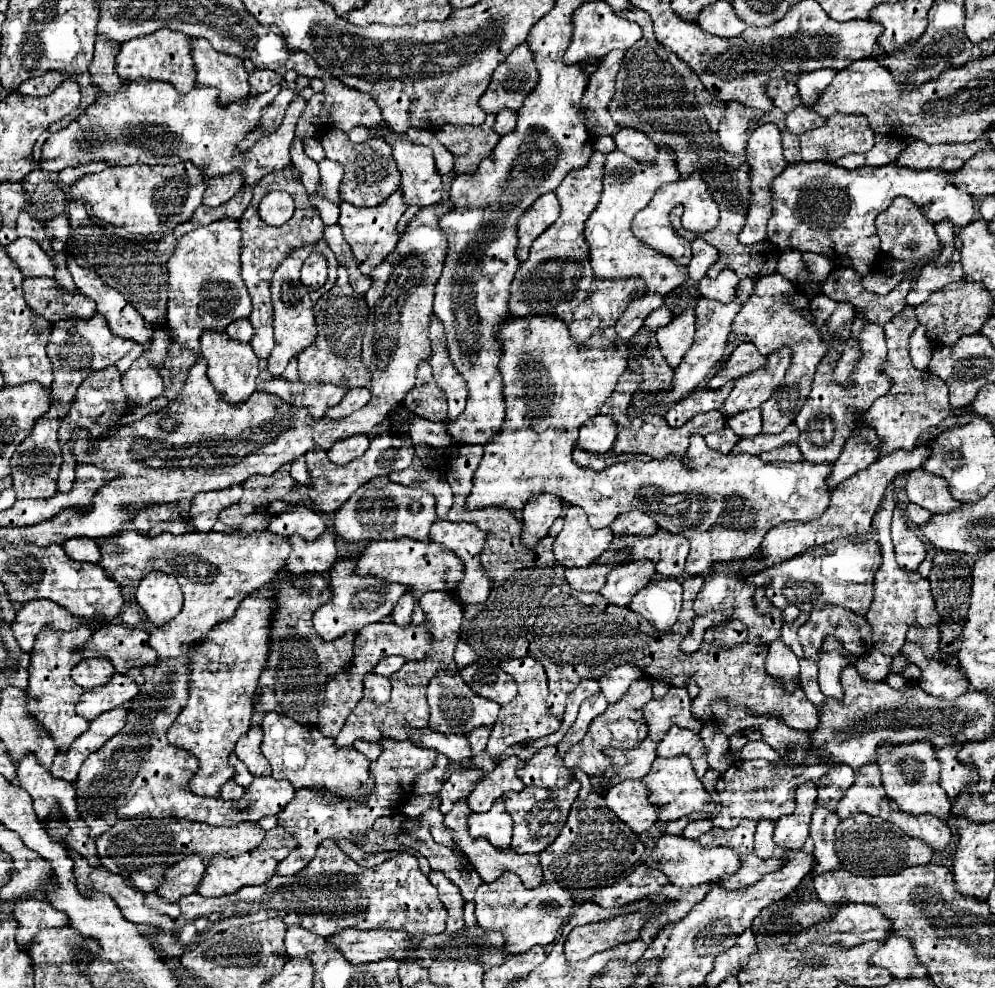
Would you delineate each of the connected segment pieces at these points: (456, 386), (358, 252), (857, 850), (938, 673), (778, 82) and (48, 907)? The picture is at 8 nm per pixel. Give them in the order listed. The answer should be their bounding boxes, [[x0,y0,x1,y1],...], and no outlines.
[[429,319,467,419],[339,191,407,275],[835,813,933,875],[903,643,967,699],[767,79,801,113],[11,897,69,947]]

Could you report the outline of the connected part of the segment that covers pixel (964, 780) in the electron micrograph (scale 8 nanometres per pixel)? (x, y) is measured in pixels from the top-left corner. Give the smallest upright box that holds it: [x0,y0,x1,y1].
[937,747,979,799]

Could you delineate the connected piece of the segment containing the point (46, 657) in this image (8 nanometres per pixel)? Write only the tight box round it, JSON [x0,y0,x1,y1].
[29,625,93,751]

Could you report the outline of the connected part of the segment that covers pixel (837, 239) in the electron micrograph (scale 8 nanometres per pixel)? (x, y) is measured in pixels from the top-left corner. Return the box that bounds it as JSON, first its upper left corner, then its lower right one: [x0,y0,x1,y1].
[767,161,975,275]

